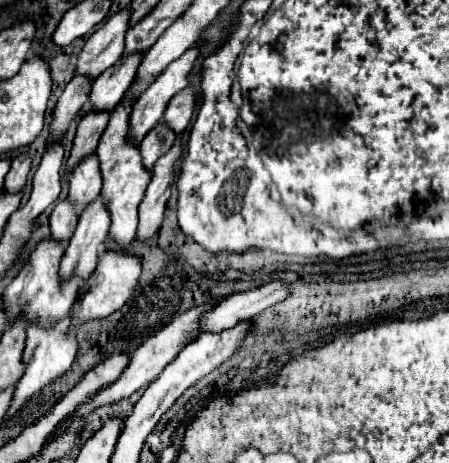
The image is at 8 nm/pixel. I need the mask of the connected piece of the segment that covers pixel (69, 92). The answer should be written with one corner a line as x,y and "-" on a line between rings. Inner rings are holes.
74,76
68,86
64,88
56,110
54,110
54,120
52,120
52,134
64,134
68,124
74,120
74,116
88,106
90,102
90,86
94,80
90,76

